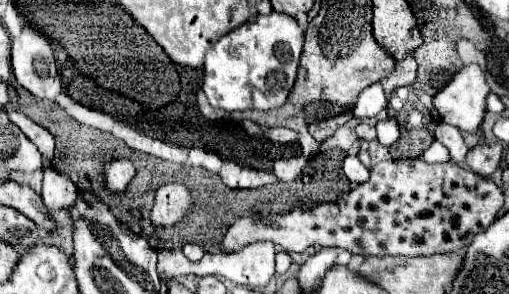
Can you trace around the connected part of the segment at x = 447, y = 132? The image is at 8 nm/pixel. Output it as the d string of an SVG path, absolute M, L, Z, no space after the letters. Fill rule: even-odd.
M442 122L442 124L436 128L434 136L436 136L438 142L442 142L442 144L450 150L452 160L456 160L458 164L464 162L466 152L468 152L468 146L464 144L464 138L462 138L462 132L460 132L460 130L456 130L454 126L448 126L448 124Z

